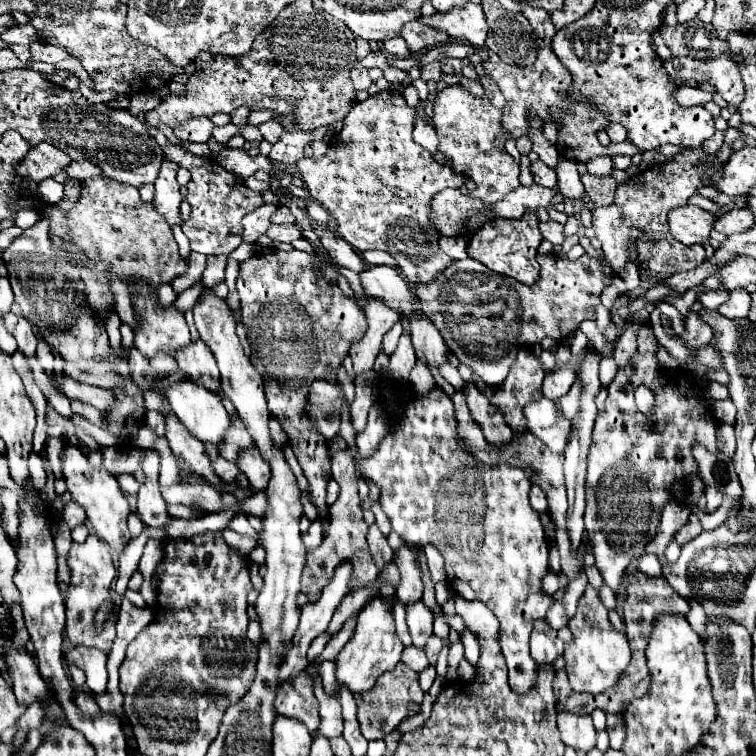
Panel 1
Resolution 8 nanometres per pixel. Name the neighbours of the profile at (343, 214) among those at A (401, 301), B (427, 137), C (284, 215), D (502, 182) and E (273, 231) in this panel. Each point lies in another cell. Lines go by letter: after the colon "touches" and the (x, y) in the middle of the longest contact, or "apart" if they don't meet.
A: touches (403, 276)
B: touches (415, 141)
C: apart
D: touches (456, 172)
E: apart

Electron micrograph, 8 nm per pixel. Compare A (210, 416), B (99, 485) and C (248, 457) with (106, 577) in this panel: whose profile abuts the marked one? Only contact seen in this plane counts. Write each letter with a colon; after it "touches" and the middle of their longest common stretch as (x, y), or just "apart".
A: apart
B: touches (104, 541)
C: apart

